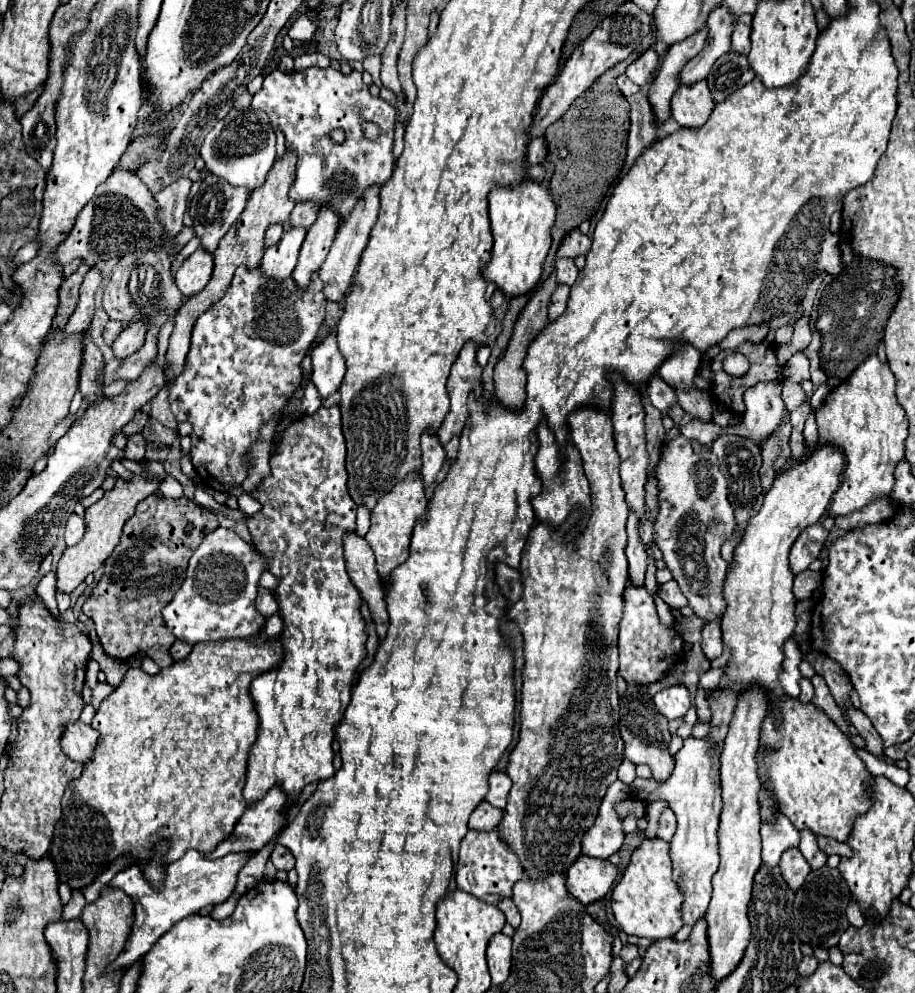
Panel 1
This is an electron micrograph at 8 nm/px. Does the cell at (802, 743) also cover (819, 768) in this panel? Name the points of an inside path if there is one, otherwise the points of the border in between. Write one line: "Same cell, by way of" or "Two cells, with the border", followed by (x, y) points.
Same cell, by way of (811, 772)

